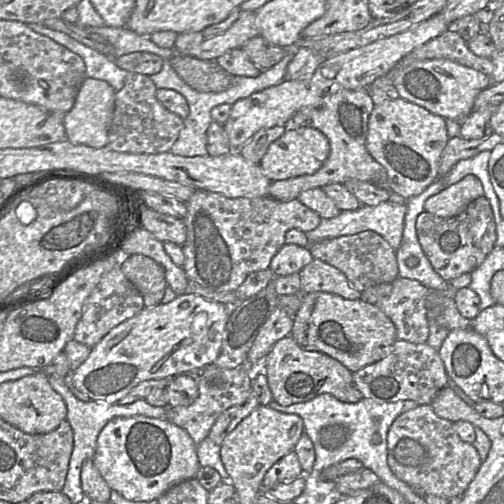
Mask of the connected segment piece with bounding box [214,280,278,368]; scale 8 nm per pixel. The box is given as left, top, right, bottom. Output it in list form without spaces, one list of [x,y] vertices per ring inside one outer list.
[[[273,280],[260,292],[238,301],[230,307],[229,318],[226,324],[221,351],[214,364],[221,368],[235,368],[245,366],[248,353],[269,316],[278,306],[278,294],[275,291]]]

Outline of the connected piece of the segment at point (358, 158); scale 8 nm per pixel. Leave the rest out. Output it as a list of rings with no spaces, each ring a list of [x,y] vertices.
[[[368,89],[340,90],[327,98],[319,107],[305,107],[298,110],[285,125],[286,129],[310,127],[319,130],[329,141],[329,156],[314,174],[271,181],[268,196],[277,201],[288,202],[296,199],[303,191],[322,188],[332,183],[344,184],[351,179],[369,182],[377,188],[389,189],[386,169],[369,154],[366,148],[368,119],[374,106]]]

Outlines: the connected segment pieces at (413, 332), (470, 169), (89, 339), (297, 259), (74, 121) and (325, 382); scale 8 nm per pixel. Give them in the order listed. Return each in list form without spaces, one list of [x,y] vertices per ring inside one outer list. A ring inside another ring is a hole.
[[[397,277],[392,282],[392,291],[380,299],[376,305],[393,322],[397,339],[422,344],[427,343],[430,334],[429,326],[440,323],[450,331],[470,327],[471,320],[460,315],[454,301],[455,291],[449,283],[446,290],[430,289],[417,280]]]
[[[482,151],[474,157],[463,159],[457,162],[454,167],[444,176],[440,176],[438,179],[441,180],[445,188],[451,186],[466,175],[475,175],[483,186],[484,195],[493,211],[499,211],[499,199],[491,183],[489,172],[488,172],[488,162],[491,155],[491,151]]]
[[[119,266],[106,273],[86,298],[82,315],[75,327],[74,340],[94,347],[112,328],[135,316],[144,308],[143,297],[126,278]]]
[[[285,243],[272,258],[269,269],[275,277],[287,276],[300,272],[312,259],[308,247]]]
[[[87,77],[79,89],[73,107],[63,116],[66,139],[72,144],[82,144],[93,148],[105,147],[108,143],[115,94],[114,88],[106,81]]]
[[[291,335],[274,344],[264,358],[260,369],[267,376],[273,401],[283,406],[307,402],[324,393],[331,394],[346,403],[356,403],[363,398],[349,369],[323,352],[304,349]]]

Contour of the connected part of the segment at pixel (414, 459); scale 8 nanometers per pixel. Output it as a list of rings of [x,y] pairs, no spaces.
[[[431,404],[419,405],[394,420],[387,434],[387,450],[387,463],[399,480],[438,497],[462,496],[482,465],[474,445],[462,441],[454,423],[437,416]]]

